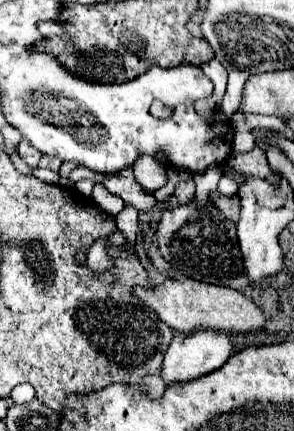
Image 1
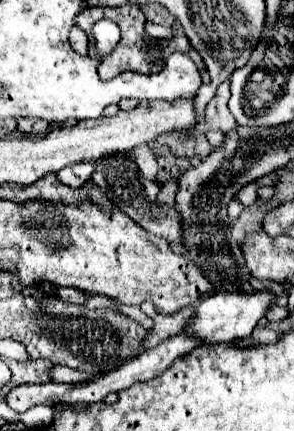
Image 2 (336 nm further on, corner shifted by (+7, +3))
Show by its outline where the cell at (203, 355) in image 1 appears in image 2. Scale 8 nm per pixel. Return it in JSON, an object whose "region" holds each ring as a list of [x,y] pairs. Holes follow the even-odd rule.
{"region":[[[217,289],[215,295],[197,303],[195,317],[189,321],[185,333],[203,339],[205,345],[233,343],[235,339],[251,335],[257,321],[265,315],[265,311],[271,303],[275,303],[275,291],[273,289],[261,289],[261,291],[253,289],[249,293],[233,293],[227,289]]]}

